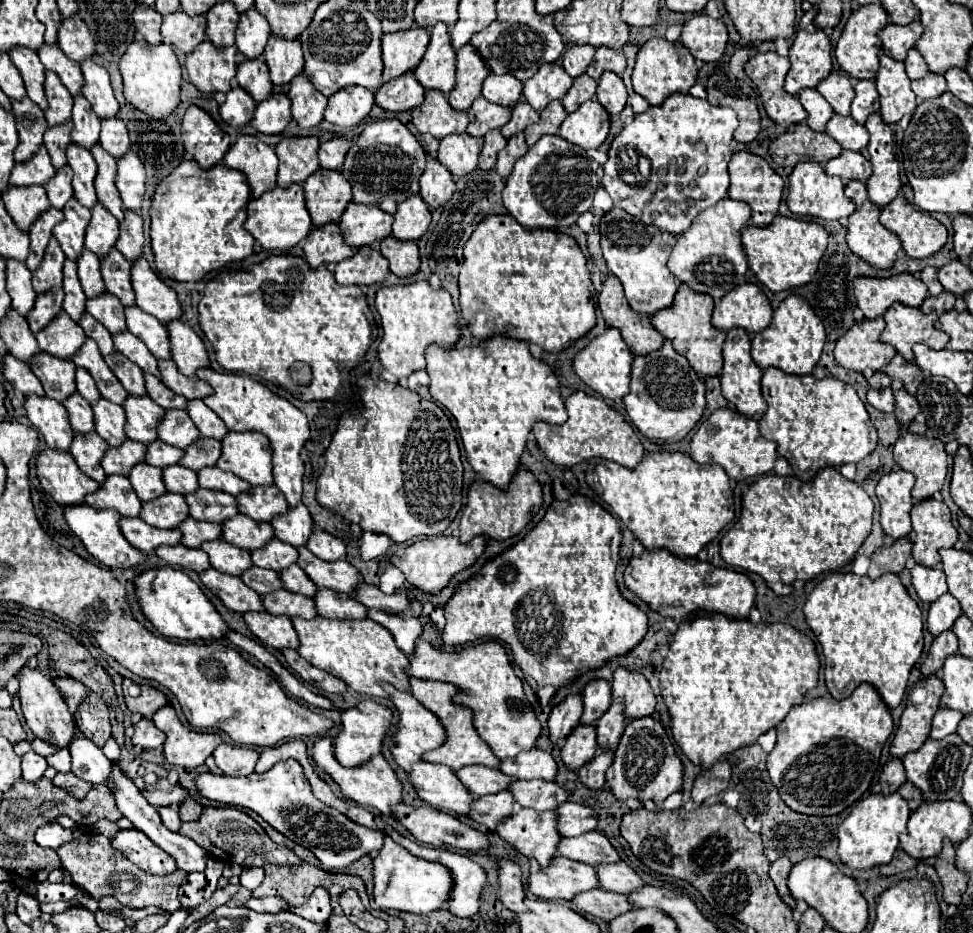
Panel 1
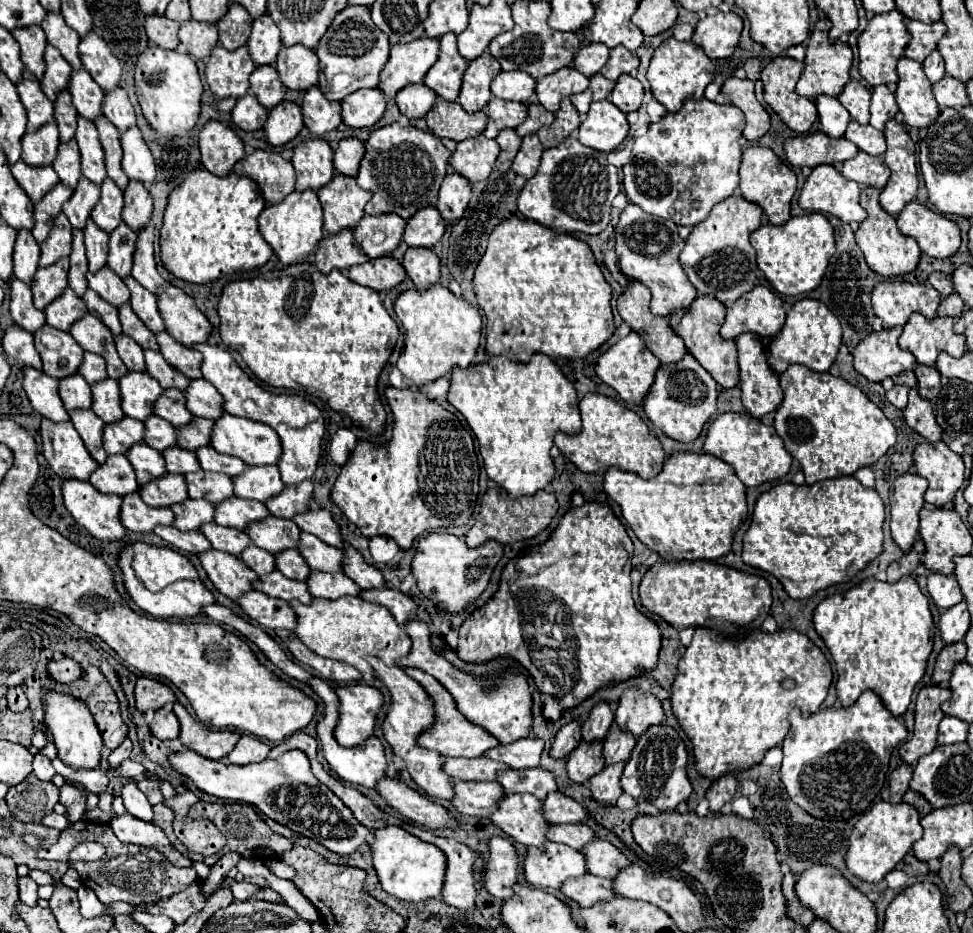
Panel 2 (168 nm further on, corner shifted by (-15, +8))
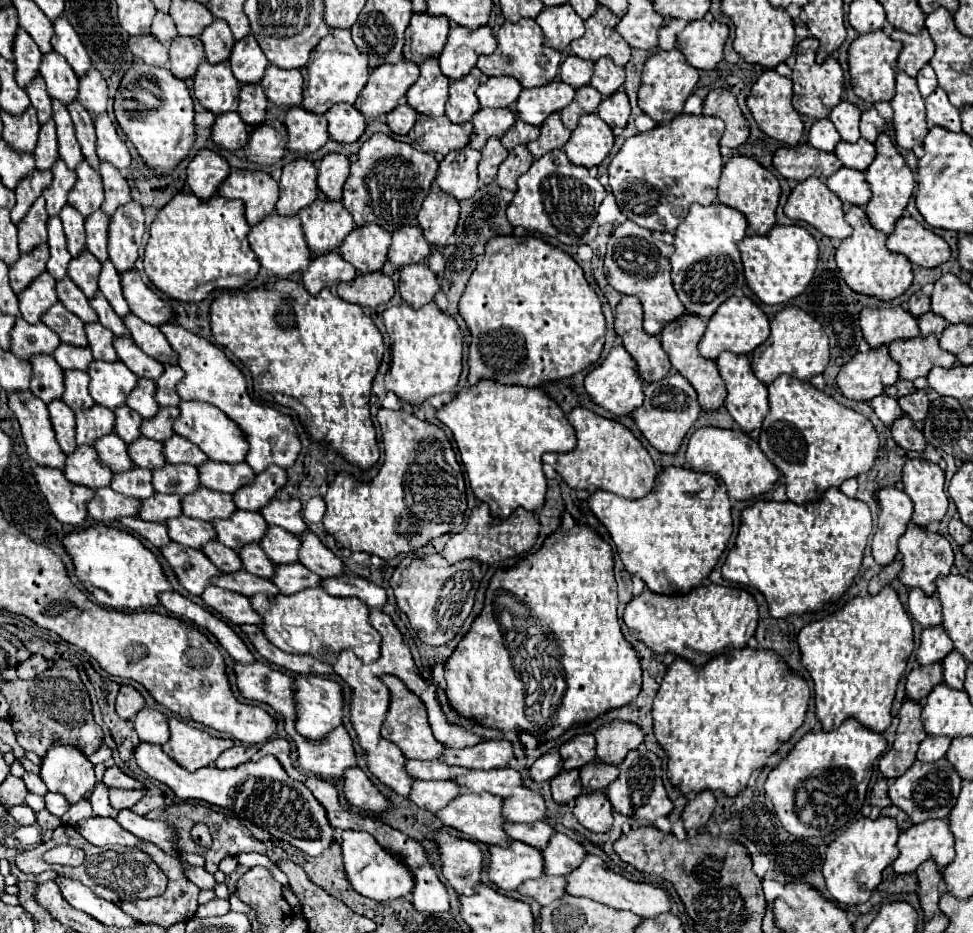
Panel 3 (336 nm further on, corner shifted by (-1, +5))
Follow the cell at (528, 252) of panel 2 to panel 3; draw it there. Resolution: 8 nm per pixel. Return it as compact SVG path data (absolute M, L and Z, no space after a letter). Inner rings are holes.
M496 236L490 240L482 264L476 266L468 280L458 310L472 336L468 350L470 386L482 378L506 386L542 386L558 382L592 366L604 348L606 324L602 304L586 282L582 268L566 252L536 236Z

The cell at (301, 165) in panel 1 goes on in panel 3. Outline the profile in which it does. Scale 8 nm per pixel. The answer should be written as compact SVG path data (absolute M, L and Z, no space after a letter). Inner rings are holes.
M294 160L282 168L280 200L276 212L280 216L296 216L302 208L310 206L318 198L316 168L308 160Z

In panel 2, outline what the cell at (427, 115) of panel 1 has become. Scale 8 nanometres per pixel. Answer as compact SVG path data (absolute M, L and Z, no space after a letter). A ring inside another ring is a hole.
M438 97L430 113L426 115L426 121L436 137L464 141L466 137L476 137L484 131L488 115L484 111L466 113L460 103L440 101Z

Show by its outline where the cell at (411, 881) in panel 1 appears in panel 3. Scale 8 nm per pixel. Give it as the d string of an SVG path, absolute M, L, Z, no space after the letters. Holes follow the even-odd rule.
M344 830L342 834L342 860L344 860L344 872L350 882L350 886L376 902L394 900L402 896L410 896L414 888L414 878L410 870L392 854L388 854L368 832L356 832L356 830Z

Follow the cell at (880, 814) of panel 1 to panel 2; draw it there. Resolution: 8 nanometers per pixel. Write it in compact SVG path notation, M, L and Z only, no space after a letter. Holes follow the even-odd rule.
M880 801L854 825L854 831L850 835L850 847L846 853L846 865L848 869L860 877L862 881L876 883L884 879L888 871L896 867L898 861L904 859L904 855L910 851L912 843L922 837L922 825L920 825L920 813L916 811L914 805L908 803L890 803L890 801Z

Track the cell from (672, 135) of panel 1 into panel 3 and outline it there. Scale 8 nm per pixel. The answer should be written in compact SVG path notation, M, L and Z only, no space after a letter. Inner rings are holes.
M680 114L666 124L658 124L648 132L628 138L608 166L610 190L616 198L616 204L620 206L620 212L642 228L674 232L678 224L686 218L690 204L698 202L702 206L708 206L716 202L716 186L722 174L722 156L718 146L722 132L724 132L724 124L718 118Z

